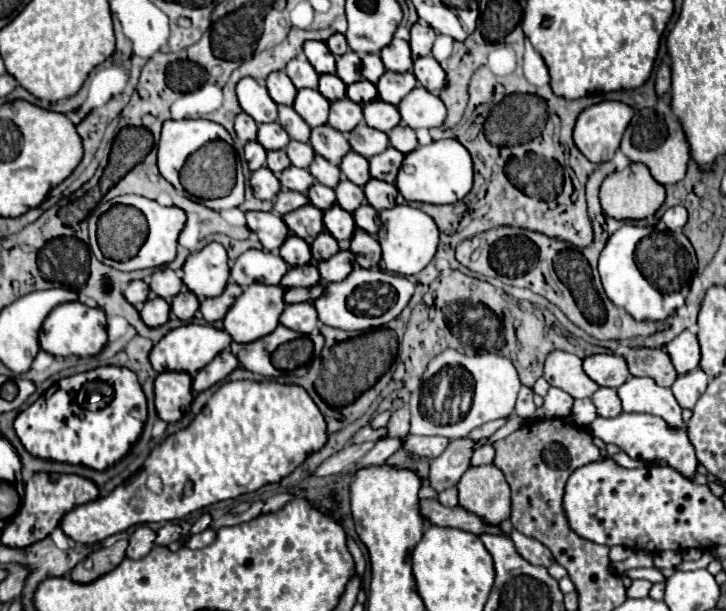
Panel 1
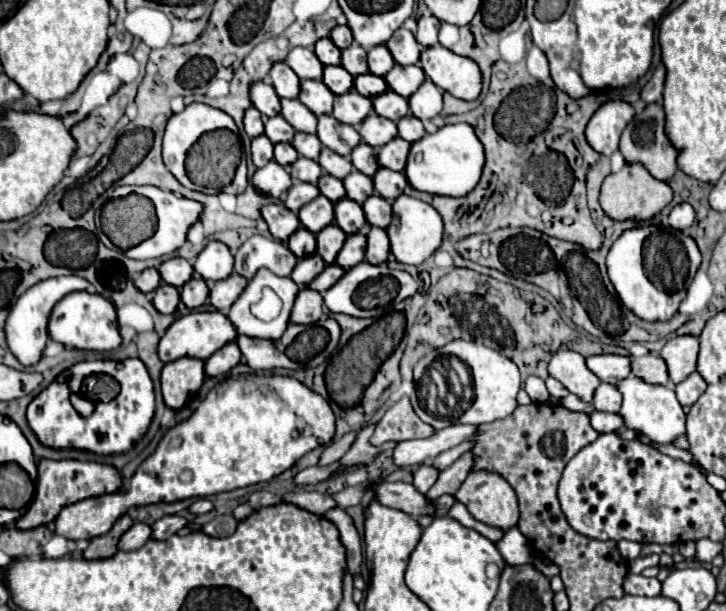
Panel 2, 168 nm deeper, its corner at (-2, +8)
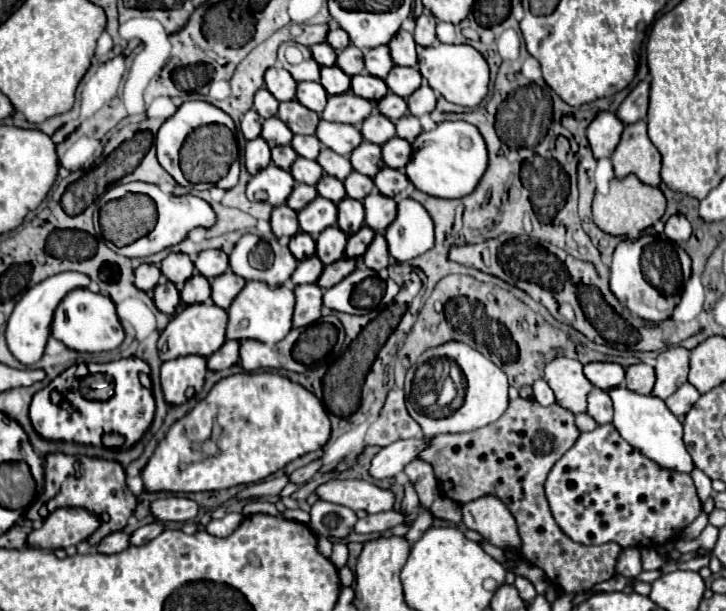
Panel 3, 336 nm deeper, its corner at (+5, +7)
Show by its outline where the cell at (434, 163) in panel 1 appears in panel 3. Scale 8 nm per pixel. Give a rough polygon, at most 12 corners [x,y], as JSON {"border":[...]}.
{"border":[[443,121],[405,167],[423,193],[461,199],[487,169],[479,129]]}

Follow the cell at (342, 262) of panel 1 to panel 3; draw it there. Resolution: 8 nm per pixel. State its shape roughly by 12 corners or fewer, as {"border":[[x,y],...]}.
{"border":[[363,225],[349,237],[345,255],[361,257],[371,245],[375,231]]}

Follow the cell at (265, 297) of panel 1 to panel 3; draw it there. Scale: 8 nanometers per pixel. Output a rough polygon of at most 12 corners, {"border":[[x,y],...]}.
{"border":[[249,281],[227,309],[227,339],[279,343],[295,295]]}

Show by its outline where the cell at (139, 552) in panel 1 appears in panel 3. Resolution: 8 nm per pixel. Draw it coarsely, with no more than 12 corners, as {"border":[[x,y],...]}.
{"border":[[111,533],[99,545],[99,553],[121,553],[129,547],[127,533]]}

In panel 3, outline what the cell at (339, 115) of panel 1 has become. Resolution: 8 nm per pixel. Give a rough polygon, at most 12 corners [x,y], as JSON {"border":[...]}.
{"border":[[347,91],[329,97],[321,117],[361,125],[373,105]]}

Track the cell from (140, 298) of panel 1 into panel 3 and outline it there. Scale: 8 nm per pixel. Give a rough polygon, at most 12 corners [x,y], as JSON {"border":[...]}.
{"border":[[157,265],[135,269],[135,287],[151,291],[161,277]]}

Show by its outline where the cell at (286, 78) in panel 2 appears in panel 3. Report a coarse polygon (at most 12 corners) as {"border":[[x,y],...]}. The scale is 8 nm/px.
{"border":[[283,67],[267,69],[265,87],[277,101],[295,99],[297,83]]}

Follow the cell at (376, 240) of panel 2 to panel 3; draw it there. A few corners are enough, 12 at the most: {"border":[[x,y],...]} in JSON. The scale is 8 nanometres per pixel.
{"border":[[375,235],[363,261],[373,271],[389,265],[387,241]]}

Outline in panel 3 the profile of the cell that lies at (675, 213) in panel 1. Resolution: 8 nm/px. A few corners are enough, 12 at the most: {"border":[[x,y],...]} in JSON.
{"border":[[683,215],[665,223],[665,235],[675,243],[691,237],[691,225]]}

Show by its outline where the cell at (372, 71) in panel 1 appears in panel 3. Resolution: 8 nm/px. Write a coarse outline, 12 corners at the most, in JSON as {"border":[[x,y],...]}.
{"border":[[387,45],[365,51],[365,71],[385,79],[395,63]]}

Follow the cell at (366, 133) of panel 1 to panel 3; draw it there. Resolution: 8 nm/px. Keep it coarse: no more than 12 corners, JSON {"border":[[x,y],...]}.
{"border":[[377,107],[363,121],[367,141],[383,145],[395,137],[395,125]]}

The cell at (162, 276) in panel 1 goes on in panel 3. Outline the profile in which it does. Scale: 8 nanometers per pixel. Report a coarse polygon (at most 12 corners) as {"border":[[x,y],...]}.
{"border":[[169,253],[161,273],[181,291],[193,275],[193,261],[185,253]]}

